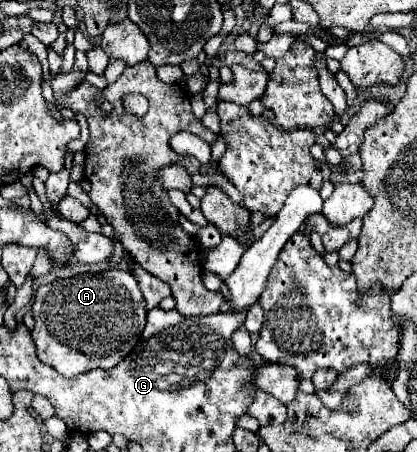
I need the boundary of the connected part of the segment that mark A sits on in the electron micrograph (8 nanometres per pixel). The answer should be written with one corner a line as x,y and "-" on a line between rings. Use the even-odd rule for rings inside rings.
105,270
97,274
79,274
37,288
33,302
35,328
31,330
31,336
35,340
39,360
55,368
59,374
73,378
95,368
113,368
119,360
123,360
145,328
145,314
145,300
131,272

